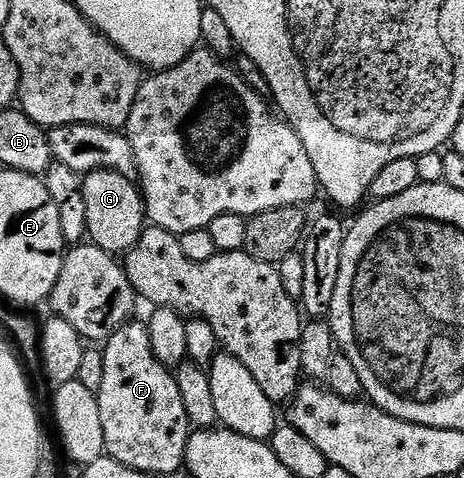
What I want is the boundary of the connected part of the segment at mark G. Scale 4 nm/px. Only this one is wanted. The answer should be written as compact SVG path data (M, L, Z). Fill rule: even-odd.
M96 169L87 171L82 175L82 188L84 189L84 206L88 212L88 229L86 234L93 246L104 249L112 256L125 256L136 245L136 241L142 236L148 226L146 217L146 202L142 200L139 184L133 178L112 169Z

